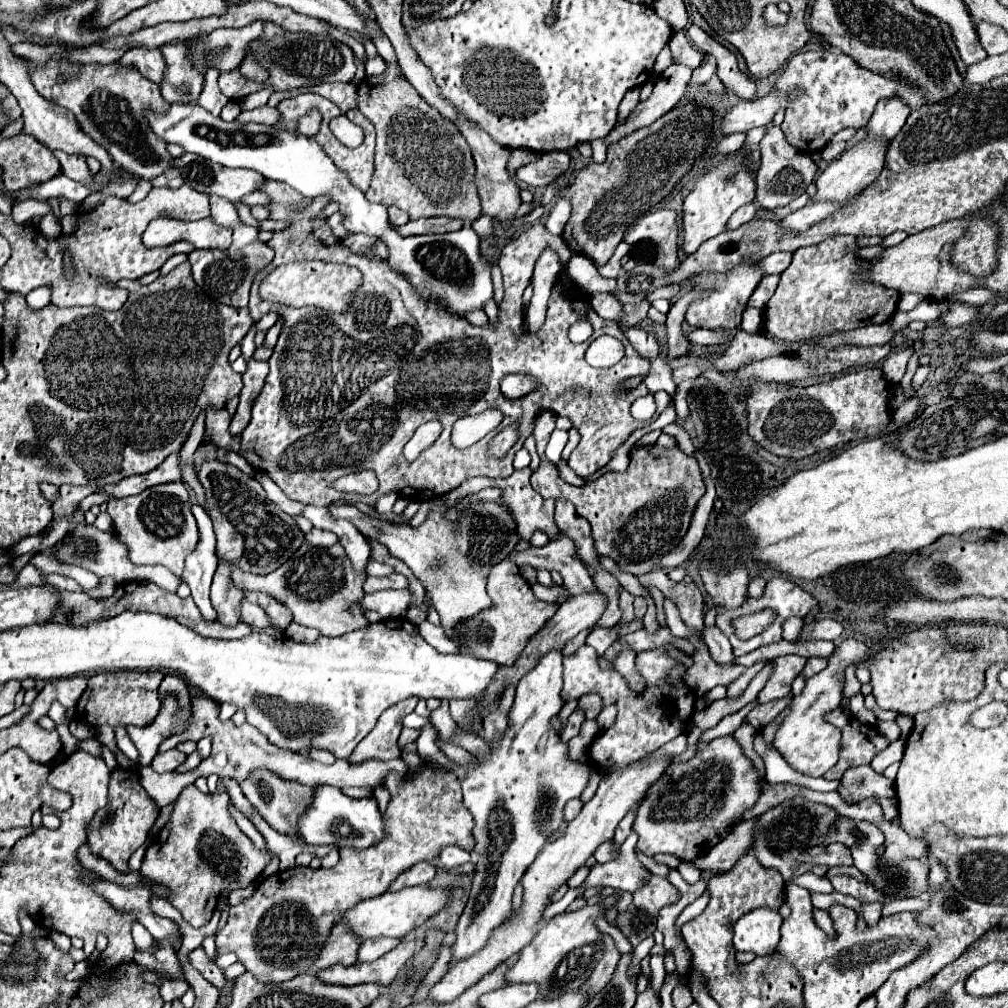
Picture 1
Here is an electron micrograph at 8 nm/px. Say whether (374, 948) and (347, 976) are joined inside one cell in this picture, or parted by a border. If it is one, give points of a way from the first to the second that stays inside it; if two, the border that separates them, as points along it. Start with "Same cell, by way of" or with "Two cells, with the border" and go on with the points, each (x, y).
Two cells, with the border (357, 962), (370, 963), (380, 959), (385, 953), (397, 947), (402, 938)

